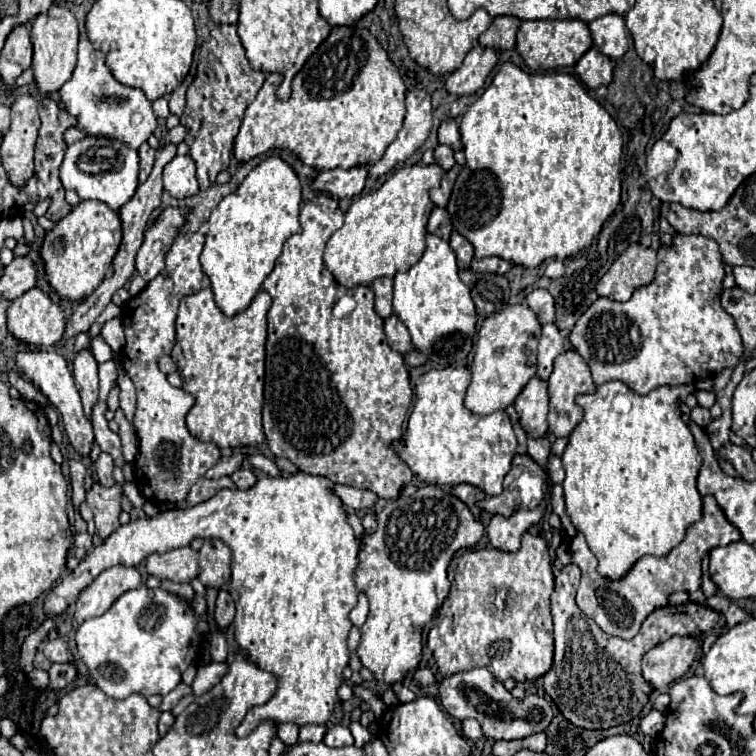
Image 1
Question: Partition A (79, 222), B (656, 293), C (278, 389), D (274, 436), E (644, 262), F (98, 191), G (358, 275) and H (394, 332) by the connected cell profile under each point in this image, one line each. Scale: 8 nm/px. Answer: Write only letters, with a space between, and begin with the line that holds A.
A
B
C D
E
F
G
H

